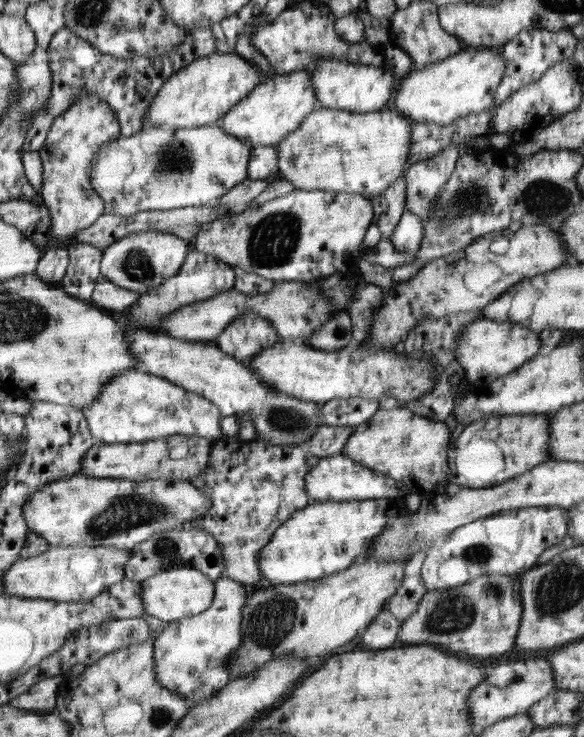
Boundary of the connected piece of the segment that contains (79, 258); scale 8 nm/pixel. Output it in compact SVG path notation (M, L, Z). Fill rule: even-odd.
M74 243L66 249L69 254L69 263L59 286L70 296L87 302L92 296L97 281L102 276L101 260L104 252L86 243Z

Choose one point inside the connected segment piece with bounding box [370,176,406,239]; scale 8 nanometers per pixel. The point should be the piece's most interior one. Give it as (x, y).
(389, 207)

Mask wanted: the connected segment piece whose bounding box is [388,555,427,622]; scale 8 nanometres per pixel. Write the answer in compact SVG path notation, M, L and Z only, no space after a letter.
M423 555L417 556L412 563L406 565L405 579L398 587L397 594L389 601L390 614L401 622L418 611L418 604L427 592L424 581L420 577L422 566Z

